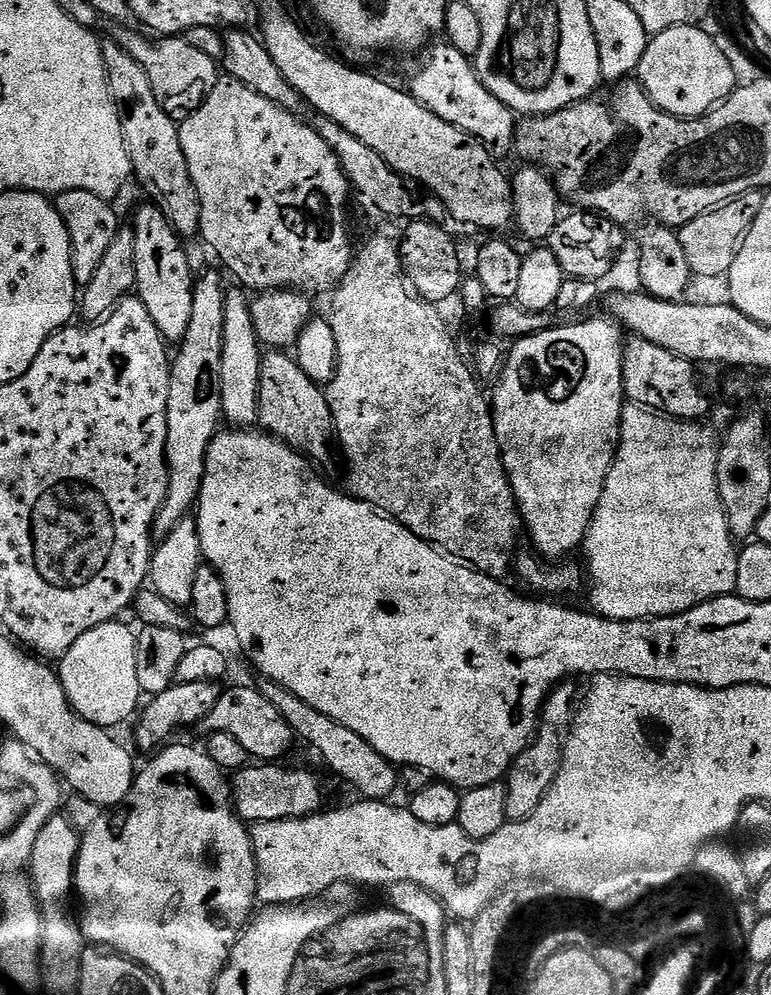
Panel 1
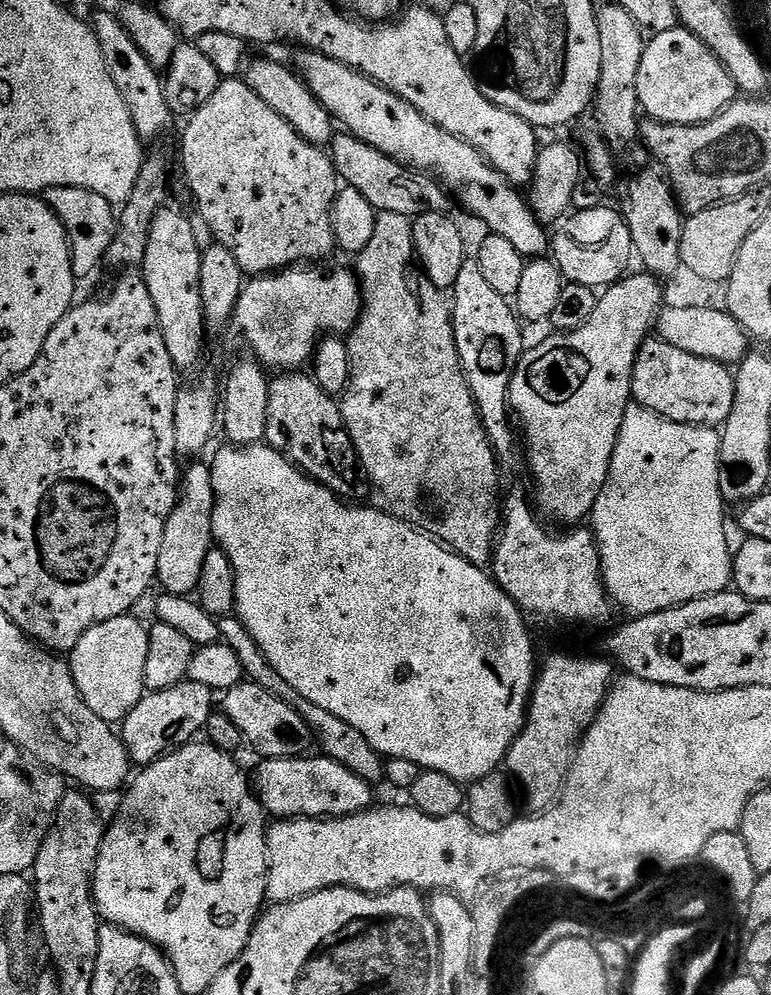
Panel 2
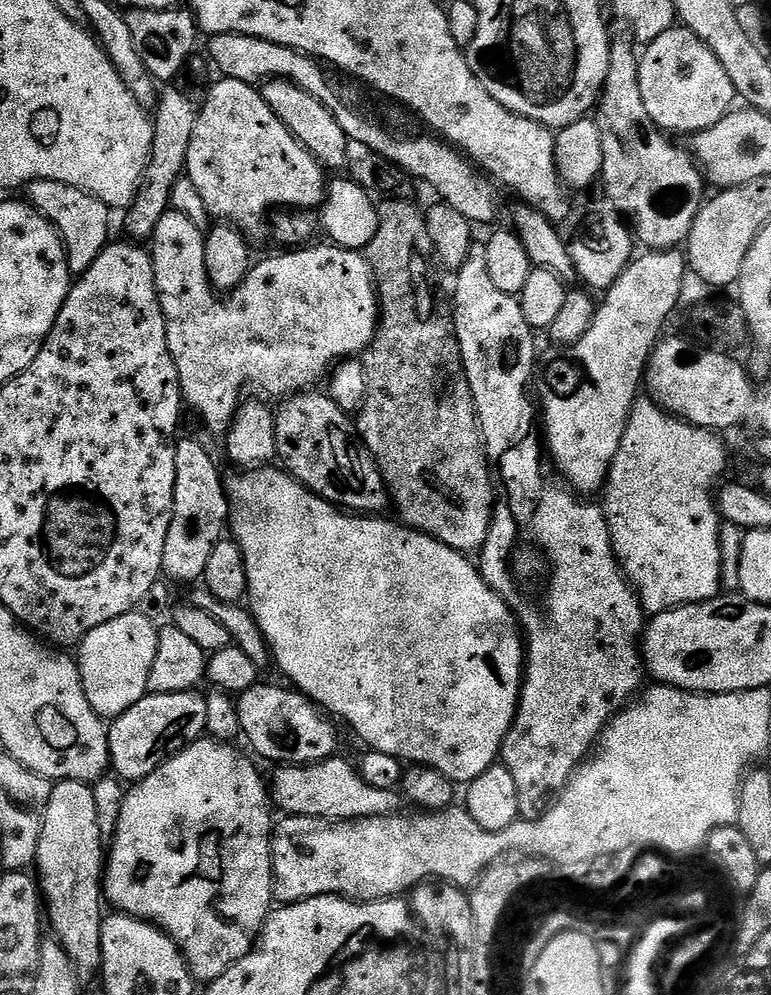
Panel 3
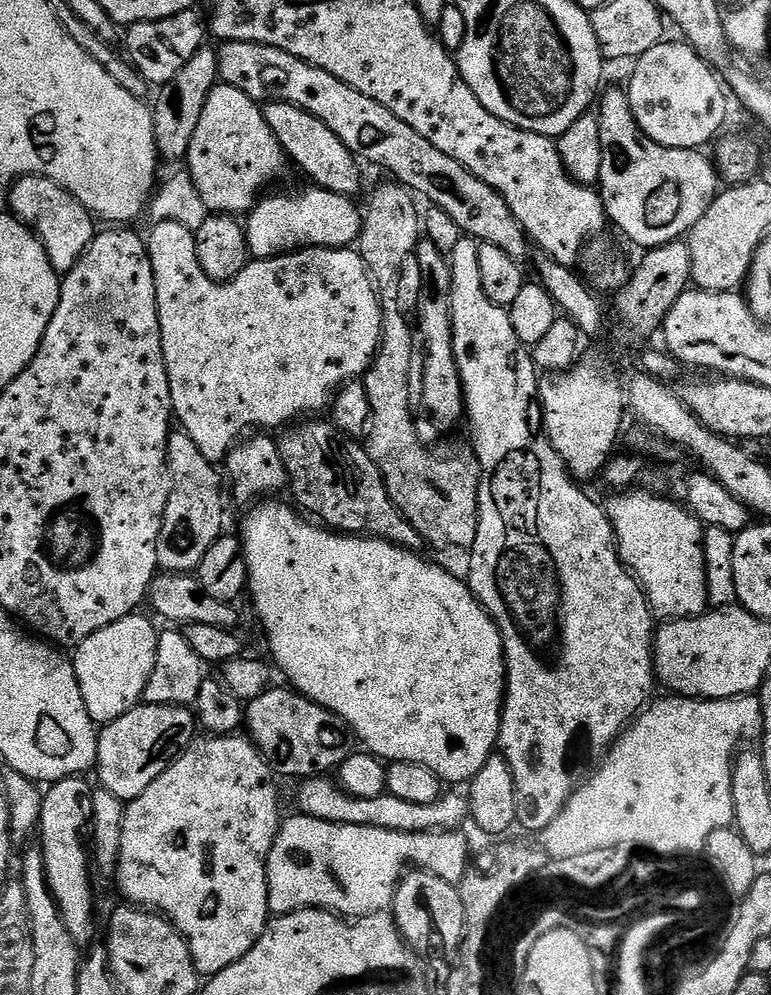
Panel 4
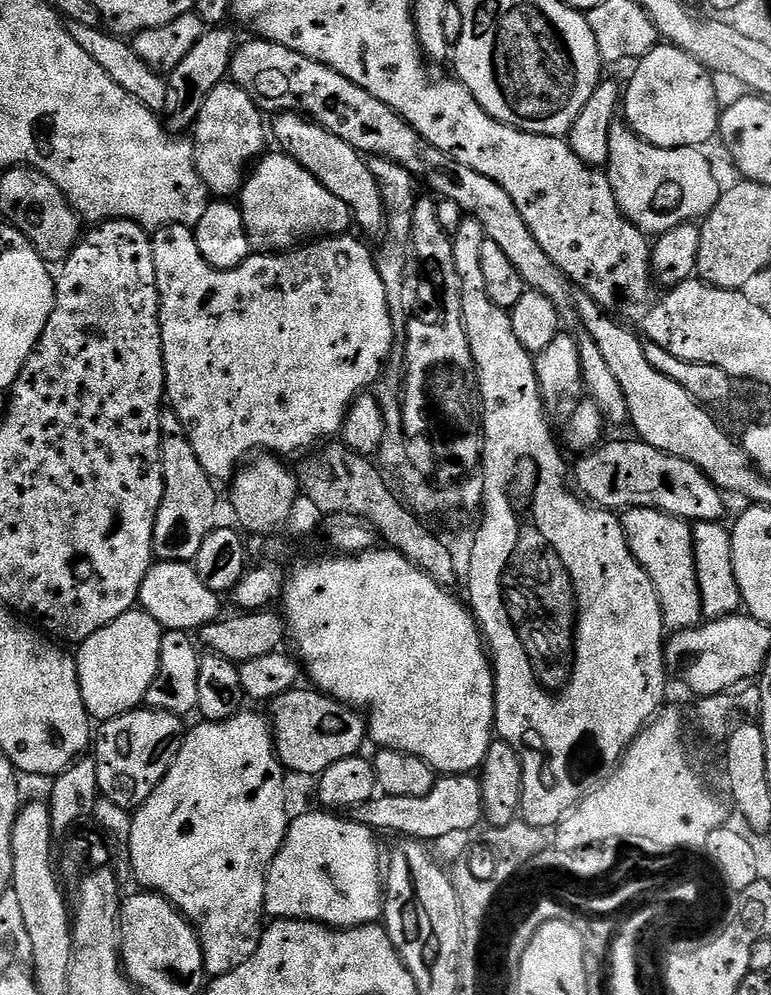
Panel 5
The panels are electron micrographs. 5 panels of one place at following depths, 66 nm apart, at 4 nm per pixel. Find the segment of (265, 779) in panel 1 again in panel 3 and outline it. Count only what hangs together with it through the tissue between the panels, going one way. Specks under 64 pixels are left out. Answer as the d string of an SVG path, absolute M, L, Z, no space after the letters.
M333 758L320 760L316 764L289 764L275 769L272 780L270 776L270 800L277 809L284 811L285 817L305 816L315 820L339 822L342 820L365 820L366 818L378 818L379 816L394 816L401 811L402 800L393 790L378 790L370 786L361 778L357 767L348 760Z

